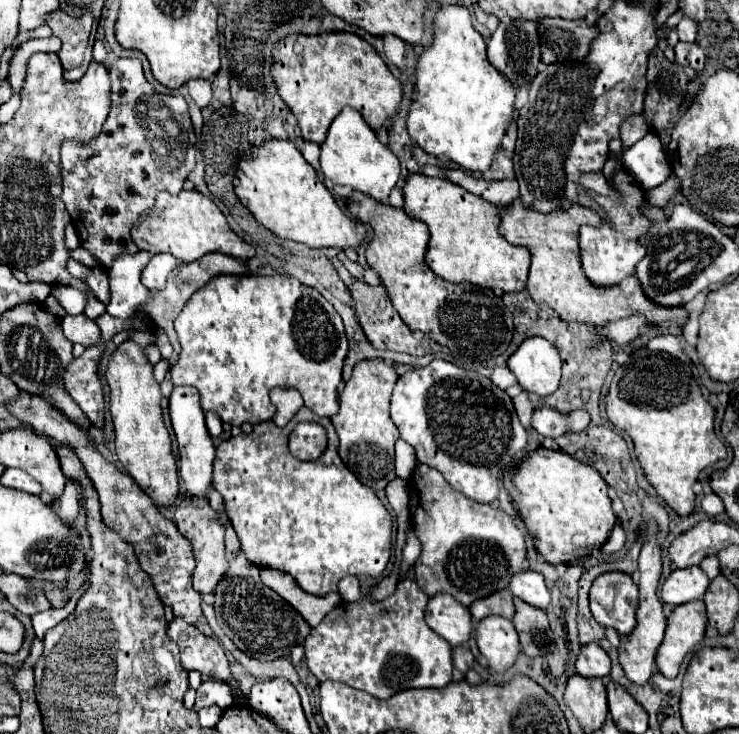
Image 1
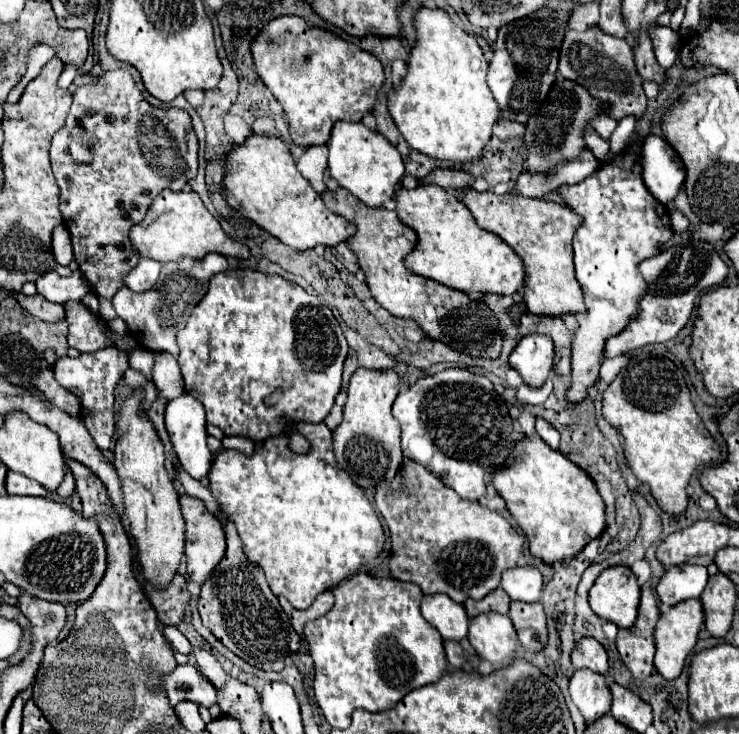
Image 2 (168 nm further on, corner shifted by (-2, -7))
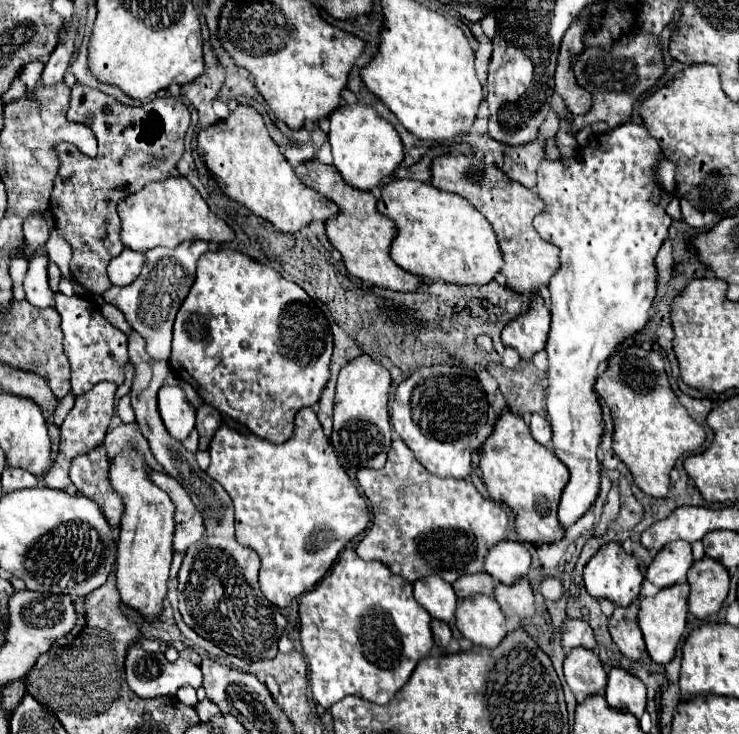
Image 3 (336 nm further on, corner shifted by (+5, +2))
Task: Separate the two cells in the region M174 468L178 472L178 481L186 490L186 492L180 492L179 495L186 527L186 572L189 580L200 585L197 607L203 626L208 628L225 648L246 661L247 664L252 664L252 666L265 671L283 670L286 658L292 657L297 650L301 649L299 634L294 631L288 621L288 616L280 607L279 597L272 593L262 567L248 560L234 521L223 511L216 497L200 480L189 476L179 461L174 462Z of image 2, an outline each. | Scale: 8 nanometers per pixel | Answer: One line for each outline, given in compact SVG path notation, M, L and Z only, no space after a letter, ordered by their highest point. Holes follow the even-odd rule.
M179 461L174 462L174 468L178 472L178 481L187 494L204 502L209 512L221 522L225 533L225 554L200 585L197 607L203 626L208 628L225 648L247 664L265 671L283 670L286 658L292 657L301 649L299 634L294 631L288 616L280 607L279 597L272 593L262 567L248 560L234 521L223 511L216 497L200 480L189 476Z
M180 492L179 503L186 527L186 572L189 580L201 585L225 554L226 539L224 529L222 529L221 522L209 512L204 502L199 498L189 496L187 492Z

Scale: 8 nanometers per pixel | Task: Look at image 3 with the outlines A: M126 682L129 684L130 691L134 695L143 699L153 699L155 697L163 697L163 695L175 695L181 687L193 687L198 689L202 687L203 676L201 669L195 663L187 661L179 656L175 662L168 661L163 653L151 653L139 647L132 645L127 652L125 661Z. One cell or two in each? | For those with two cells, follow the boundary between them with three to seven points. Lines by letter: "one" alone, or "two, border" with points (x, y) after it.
A: one

